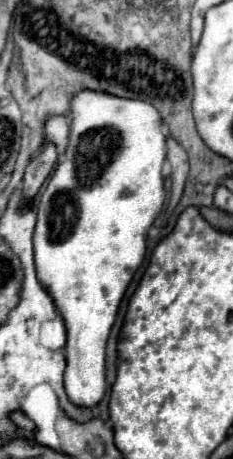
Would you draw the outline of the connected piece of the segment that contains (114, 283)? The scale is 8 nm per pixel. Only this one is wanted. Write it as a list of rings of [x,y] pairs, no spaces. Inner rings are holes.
[[[79,91],[71,97],[71,131],[69,131],[69,145],[65,151],[63,161],[57,163],[57,169],[43,191],[39,199],[39,213],[37,213],[37,227],[35,227],[35,267],[37,267],[37,277],[39,281],[47,287],[51,293],[55,305],[59,307],[59,313],[65,321],[67,327],[67,345],[65,345],[65,357],[67,357],[67,367],[65,367],[65,391],[69,399],[75,405],[85,405],[93,407],[97,405],[103,395],[105,395],[105,345],[111,333],[111,327],[117,317],[119,303],[127,291],[127,285],[131,283],[137,267],[143,263],[145,257],[145,237],[147,229],[153,225],[155,217],[159,215],[163,201],[165,201],[165,189],[163,189],[163,175],[161,167],[165,163],[165,135],[163,135],[163,125],[157,109],[151,103],[145,103],[141,99],[123,99],[117,95],[107,95],[107,91]]]

